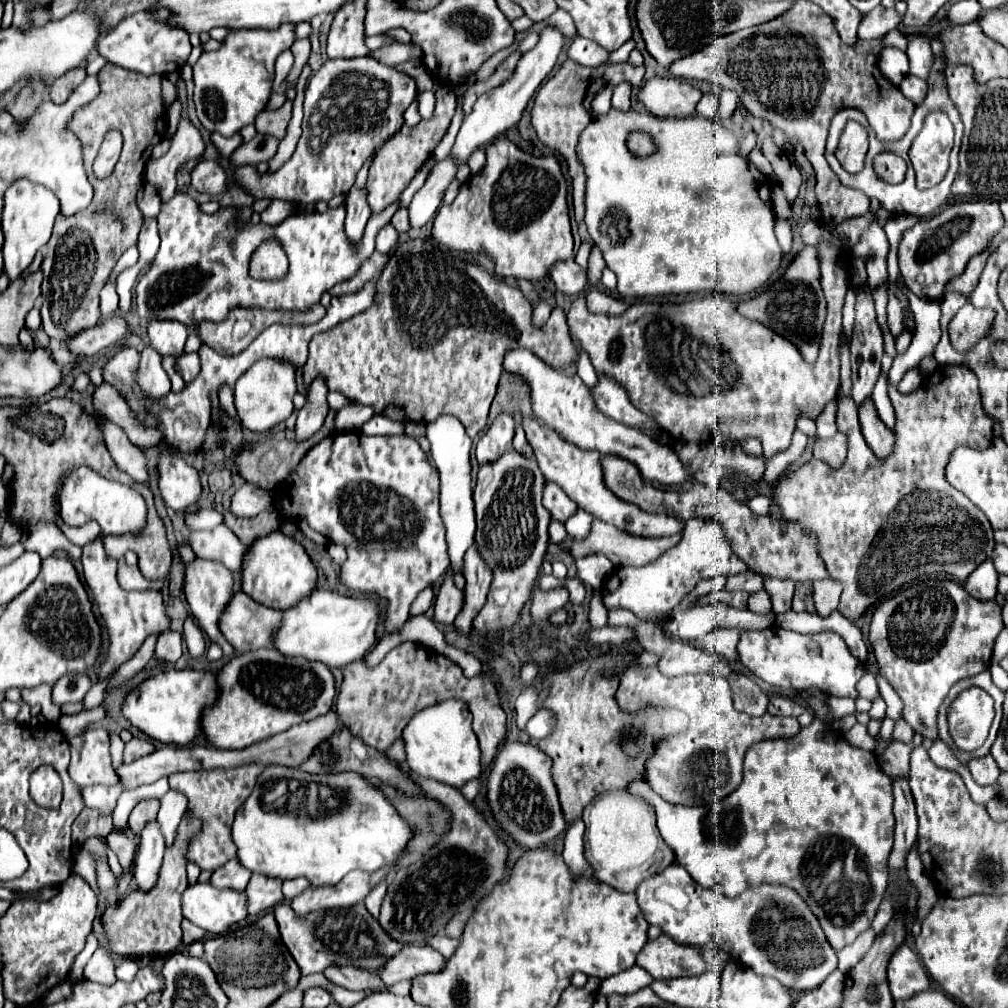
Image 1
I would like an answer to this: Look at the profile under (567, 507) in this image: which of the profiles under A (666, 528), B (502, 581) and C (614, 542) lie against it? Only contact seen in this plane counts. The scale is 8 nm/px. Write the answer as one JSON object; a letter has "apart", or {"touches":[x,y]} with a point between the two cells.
{"A":{"touches":[565,493]},"B":{"touches":[542,501]},"C":"apart"}

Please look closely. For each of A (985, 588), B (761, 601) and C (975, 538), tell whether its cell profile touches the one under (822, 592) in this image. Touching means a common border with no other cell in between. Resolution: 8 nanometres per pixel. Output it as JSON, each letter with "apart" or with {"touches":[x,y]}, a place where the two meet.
{"A":"apart","B":"apart","C":{"touches":[841,589]}}

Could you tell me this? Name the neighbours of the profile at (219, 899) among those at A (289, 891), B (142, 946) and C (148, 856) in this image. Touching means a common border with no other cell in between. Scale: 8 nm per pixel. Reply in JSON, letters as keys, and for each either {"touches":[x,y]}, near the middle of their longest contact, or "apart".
{"A":"apart","B":{"touches":[181,901]},"C":"apart"}

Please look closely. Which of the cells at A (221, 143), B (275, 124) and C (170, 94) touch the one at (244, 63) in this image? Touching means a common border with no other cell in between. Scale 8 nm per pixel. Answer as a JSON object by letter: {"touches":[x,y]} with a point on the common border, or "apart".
{"A":{"touches":[223,134]},"B":{"touches":[258,115]},"C":"apart"}

